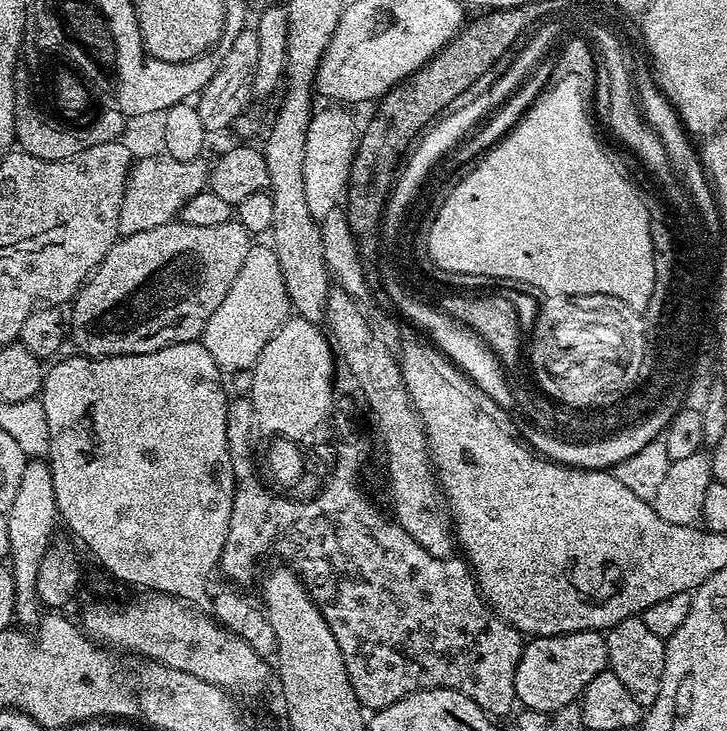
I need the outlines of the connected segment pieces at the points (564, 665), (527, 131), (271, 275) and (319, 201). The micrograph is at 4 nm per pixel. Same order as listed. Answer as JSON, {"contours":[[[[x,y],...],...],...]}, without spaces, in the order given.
{"contours":[[[[599,631],[529,639],[514,678],[517,701],[525,708],[553,714],[560,707],[579,701],[586,686],[590,686],[596,675],[607,668],[608,641]]],[[[572,76],[556,80],[549,92],[544,92],[532,105],[527,106],[526,111],[520,117],[516,127],[508,132],[506,136],[495,146],[489,148],[479,158],[477,169],[467,175],[453,192],[446,198],[445,204],[438,210],[429,232],[429,254],[437,267],[442,271],[457,272],[461,278],[468,276],[489,276],[492,280],[503,282],[513,280],[516,284],[530,282],[539,289],[555,292],[597,292],[617,293],[623,296],[632,307],[636,304],[645,305],[644,288],[654,290],[654,280],[650,270],[640,270],[636,264],[644,262],[650,256],[651,226],[653,217],[650,215],[650,208],[644,205],[642,197],[636,193],[636,188],[612,165],[610,157],[604,153],[604,148],[599,144],[598,137],[592,137],[592,120],[588,117],[588,104],[584,101],[586,85],[581,79]]],[[[254,244],[247,252],[242,270],[223,298],[222,306],[210,314],[202,343],[206,350],[210,350],[210,358],[214,358],[214,362],[225,373],[247,373],[255,365],[258,354],[262,354],[266,342],[270,342],[276,331],[290,319],[290,307],[275,249],[266,244]]],[[[328,106],[325,112],[317,111],[312,117],[308,133],[306,134],[306,162],[304,163],[304,181],[306,182],[306,204],[310,206],[310,214],[313,218],[328,216],[336,208],[336,203],[343,201],[348,186],[348,175],[352,159],[356,153],[358,139],[358,124],[352,121],[352,116],[340,106]]]]}

